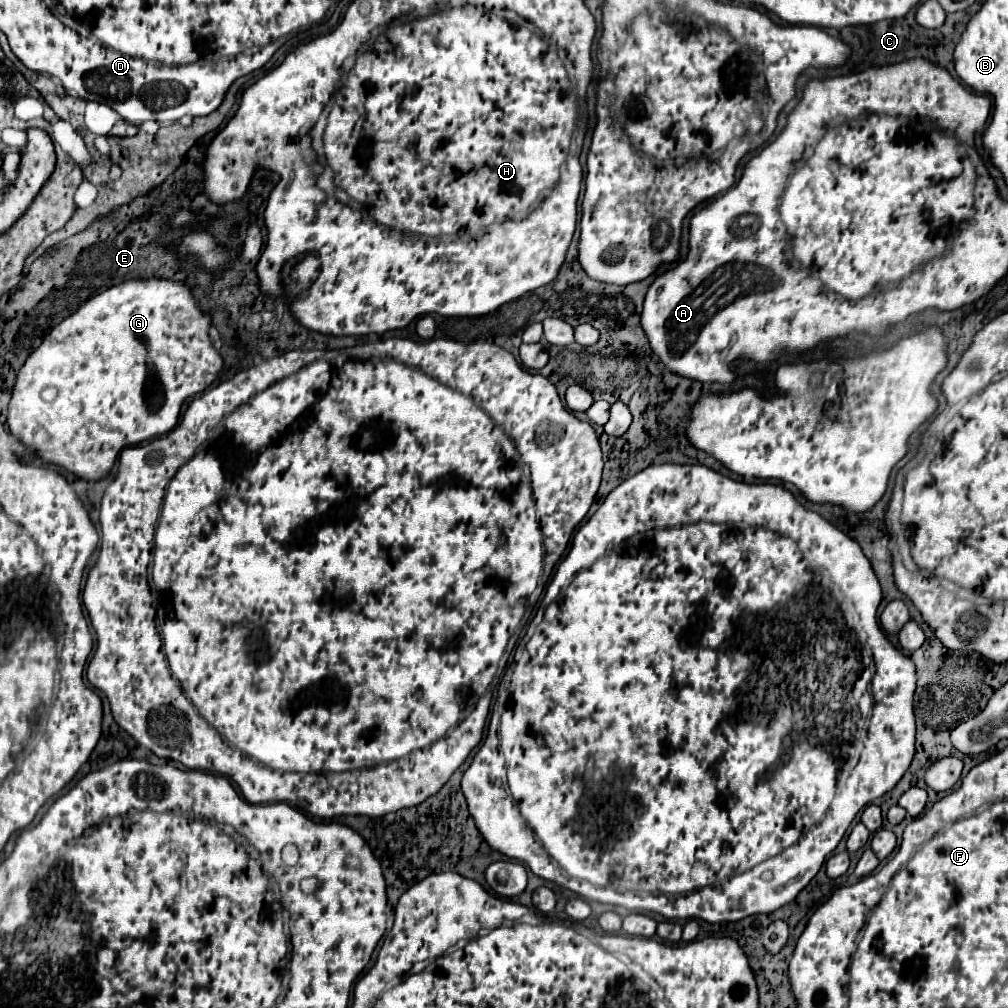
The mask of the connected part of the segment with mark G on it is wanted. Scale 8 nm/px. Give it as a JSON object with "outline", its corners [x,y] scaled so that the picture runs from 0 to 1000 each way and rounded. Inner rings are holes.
{"outline":[[[139,277],[139,279],[123,279],[121,283],[115,283],[95,295],[91,295],[89,299],[85,299],[75,311],[71,311],[69,314],[65,314],[62,320],[58,320],[42,338],[42,342],[26,356],[26,360],[22,362],[14,388],[12,388],[12,398],[8,404],[8,422],[10,422],[10,430],[24,441],[34,445],[40,455],[65,463],[71,469],[87,475],[87,477],[97,477],[99,473],[103,473],[109,463],[113,461],[113,455],[117,453],[117,449],[125,443],[125,441],[135,441],[141,439],[145,436],[163,432],[167,428],[171,428],[177,420],[179,414],[179,404],[187,394],[192,394],[194,390],[200,390],[212,376],[214,370],[220,366],[220,354],[218,350],[212,346],[208,332],[208,314],[202,313],[194,303],[192,297],[188,293],[188,287],[183,281],[175,281],[175,279],[165,279],[165,277]],[[50,386],[56,392],[52,396],[42,394],[42,390]]]}

